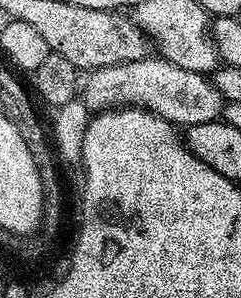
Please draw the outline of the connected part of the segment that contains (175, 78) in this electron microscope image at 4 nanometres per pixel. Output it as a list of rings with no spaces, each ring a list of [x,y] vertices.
[[[162,58],[125,62],[117,66],[94,69],[81,88],[81,101],[92,113],[110,112],[125,108],[141,108],[152,112],[176,126],[220,119],[225,101],[214,83],[204,73],[181,70]]]

